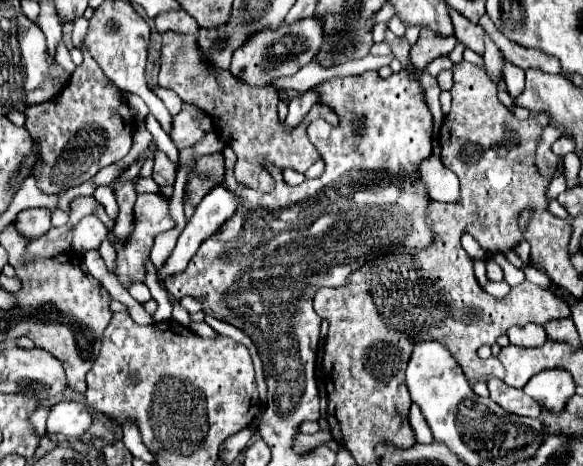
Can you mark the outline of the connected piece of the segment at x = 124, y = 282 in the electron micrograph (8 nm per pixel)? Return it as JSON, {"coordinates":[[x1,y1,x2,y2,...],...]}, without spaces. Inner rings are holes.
{"coordinates":[[142,193,136,199,136,207,134,207,134,231,130,233,130,237,126,237,122,243,114,233,108,233,108,241,114,245,116,249,116,267,114,267,114,275,118,277,120,285,124,289,128,289,132,283,144,283,145,281,145,265,146,259,149,258,150,250,154,243,156,235,166,232,175,227,175,222,170,213,168,213,168,201,160,195,160,193]]}

